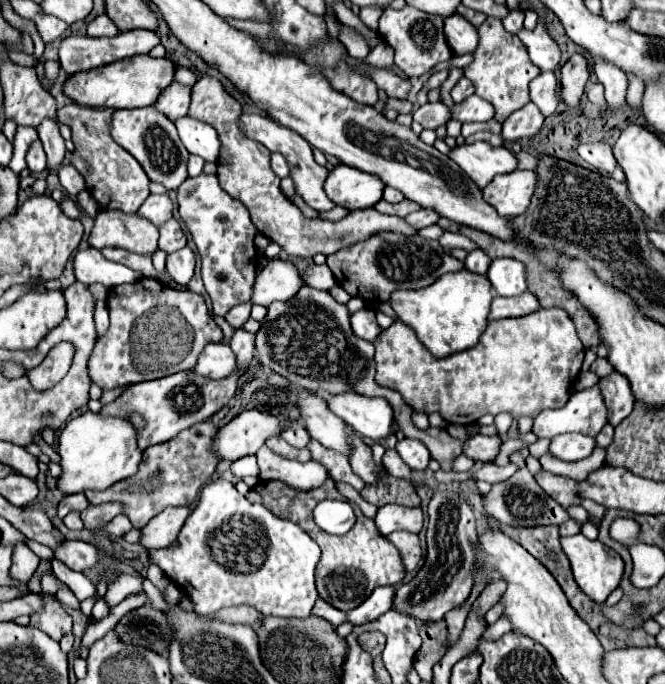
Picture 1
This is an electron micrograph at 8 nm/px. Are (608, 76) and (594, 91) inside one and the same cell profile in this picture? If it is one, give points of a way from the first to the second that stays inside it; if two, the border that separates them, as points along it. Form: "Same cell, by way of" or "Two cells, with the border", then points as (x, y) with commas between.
Two cells, with the border (599, 82), (604, 86), (604, 97), (609, 108)

